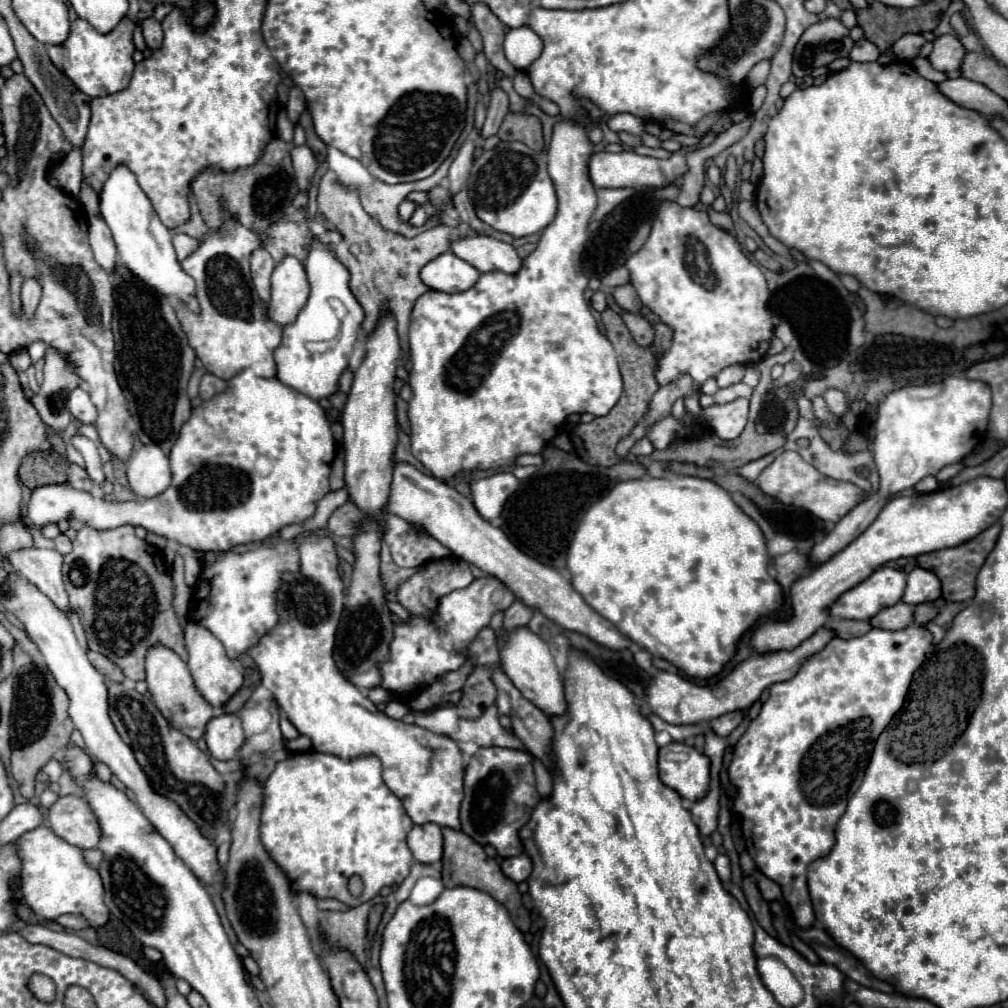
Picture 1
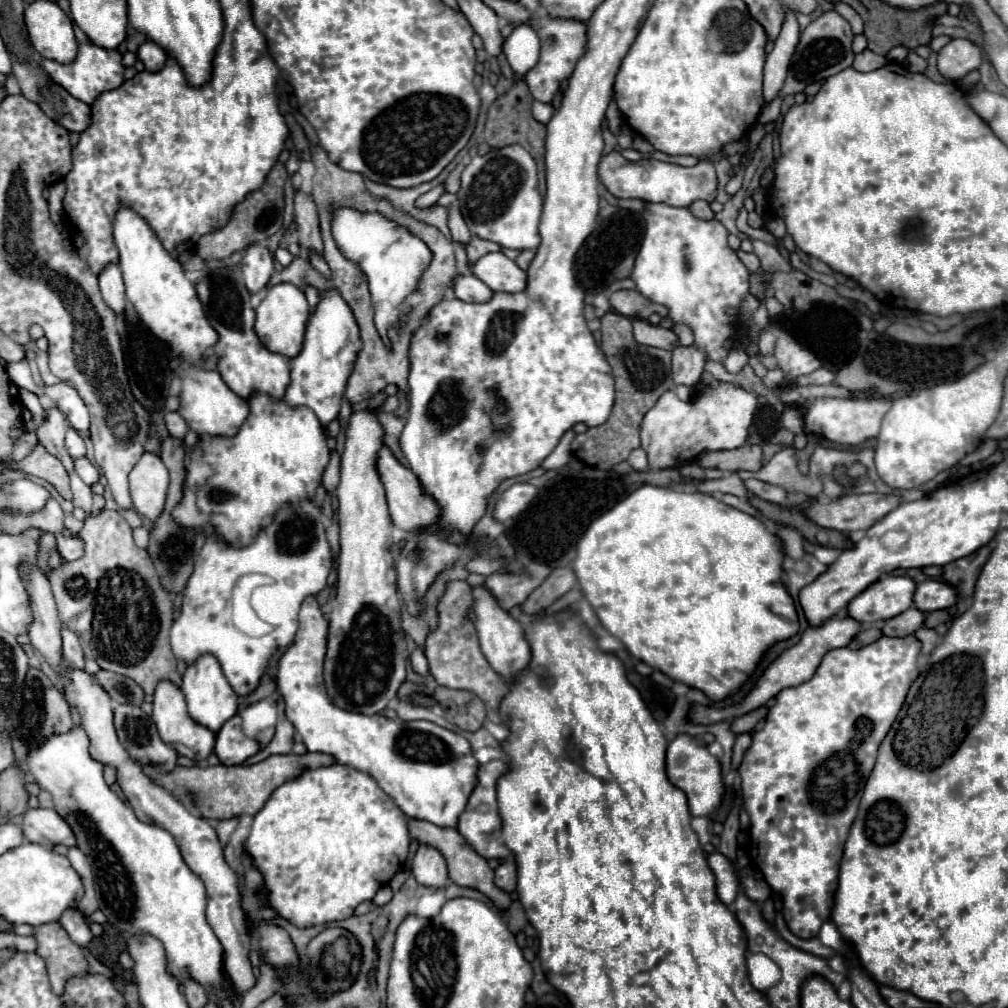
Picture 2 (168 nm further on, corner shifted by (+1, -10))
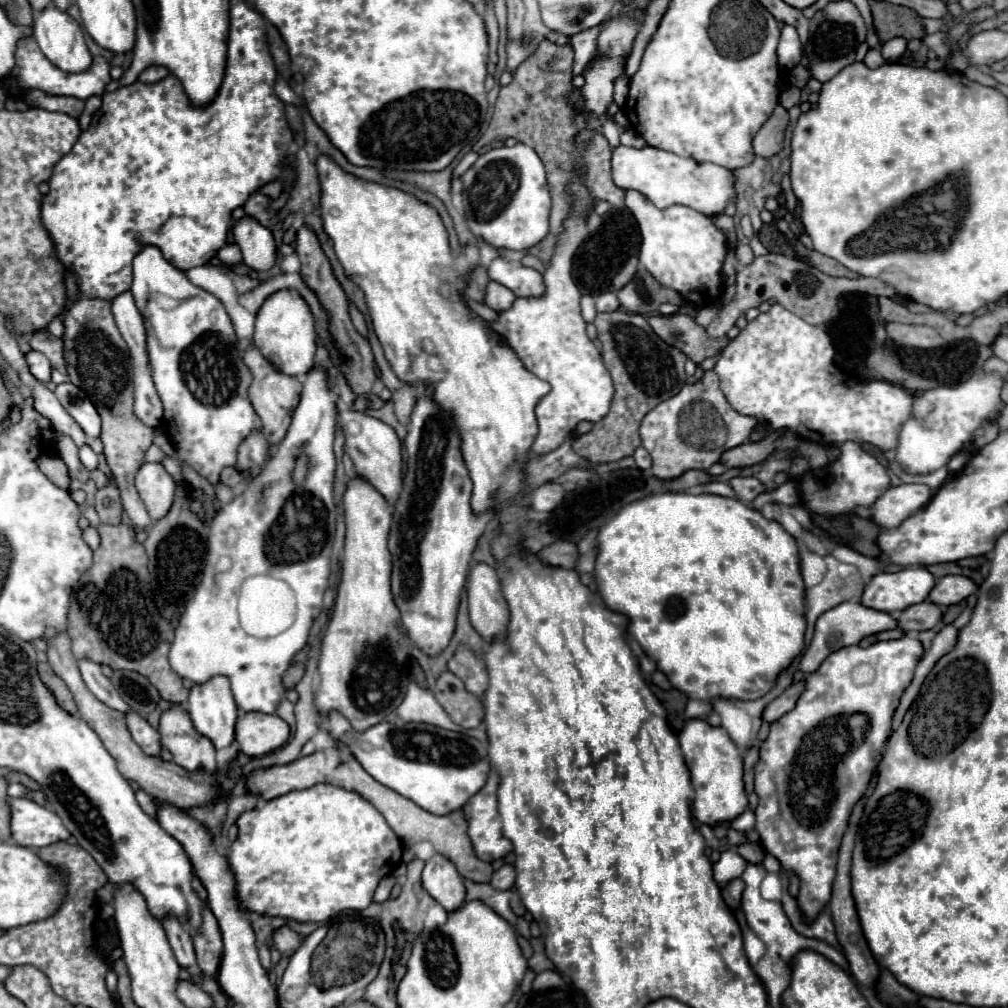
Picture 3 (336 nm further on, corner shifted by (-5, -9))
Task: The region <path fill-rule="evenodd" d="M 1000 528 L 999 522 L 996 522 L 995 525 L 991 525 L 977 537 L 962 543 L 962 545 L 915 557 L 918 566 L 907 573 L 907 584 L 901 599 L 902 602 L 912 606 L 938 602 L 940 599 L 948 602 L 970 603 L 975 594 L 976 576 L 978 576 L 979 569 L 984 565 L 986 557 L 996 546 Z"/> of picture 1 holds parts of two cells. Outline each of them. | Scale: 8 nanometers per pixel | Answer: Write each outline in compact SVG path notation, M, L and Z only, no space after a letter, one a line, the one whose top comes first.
M996 522L995 525L991 525L988 529L978 534L977 537L962 543L962 545L915 557L919 567L933 571L938 579L940 579L942 601L970 603L971 599L974 598L976 576L978 576L979 569L984 565L986 557L996 546L996 540L1001 531L1000 528L999 522Z
M917 566L907 573L907 584L902 602L916 606L921 603L938 602L941 595L941 581L933 571Z

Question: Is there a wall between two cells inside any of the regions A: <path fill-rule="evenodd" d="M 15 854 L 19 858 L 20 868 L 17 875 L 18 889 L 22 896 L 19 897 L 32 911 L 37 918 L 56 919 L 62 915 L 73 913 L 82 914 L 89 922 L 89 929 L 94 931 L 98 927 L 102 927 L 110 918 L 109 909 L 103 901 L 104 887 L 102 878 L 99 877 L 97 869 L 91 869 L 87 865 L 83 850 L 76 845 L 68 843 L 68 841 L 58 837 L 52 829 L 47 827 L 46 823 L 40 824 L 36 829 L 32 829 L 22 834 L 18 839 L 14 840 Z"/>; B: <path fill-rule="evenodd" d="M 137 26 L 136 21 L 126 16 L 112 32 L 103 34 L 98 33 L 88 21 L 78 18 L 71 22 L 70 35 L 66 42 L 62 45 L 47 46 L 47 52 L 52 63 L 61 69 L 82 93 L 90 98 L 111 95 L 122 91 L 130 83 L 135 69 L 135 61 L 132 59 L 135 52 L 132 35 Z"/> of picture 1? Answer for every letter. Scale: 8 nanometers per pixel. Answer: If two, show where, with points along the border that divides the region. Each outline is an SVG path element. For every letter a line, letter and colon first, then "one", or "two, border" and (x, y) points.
A: one
B: one

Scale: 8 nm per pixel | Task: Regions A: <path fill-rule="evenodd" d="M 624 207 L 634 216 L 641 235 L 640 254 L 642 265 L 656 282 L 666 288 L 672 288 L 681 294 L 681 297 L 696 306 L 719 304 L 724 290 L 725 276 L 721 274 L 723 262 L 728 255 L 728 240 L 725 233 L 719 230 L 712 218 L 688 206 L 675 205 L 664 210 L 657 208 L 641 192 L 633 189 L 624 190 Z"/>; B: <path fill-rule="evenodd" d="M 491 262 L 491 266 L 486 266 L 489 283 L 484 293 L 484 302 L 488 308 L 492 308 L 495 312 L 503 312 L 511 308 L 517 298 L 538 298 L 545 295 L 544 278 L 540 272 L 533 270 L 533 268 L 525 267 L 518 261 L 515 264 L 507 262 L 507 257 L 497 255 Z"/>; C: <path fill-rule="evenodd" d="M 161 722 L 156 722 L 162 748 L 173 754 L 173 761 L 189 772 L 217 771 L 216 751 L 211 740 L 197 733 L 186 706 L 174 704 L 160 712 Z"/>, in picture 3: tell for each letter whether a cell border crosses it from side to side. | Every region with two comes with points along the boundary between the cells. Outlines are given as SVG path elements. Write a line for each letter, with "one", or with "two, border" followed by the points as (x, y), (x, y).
A: one
B: two, border (490, 281), (498, 281), (508, 287), (518, 297)
C: one

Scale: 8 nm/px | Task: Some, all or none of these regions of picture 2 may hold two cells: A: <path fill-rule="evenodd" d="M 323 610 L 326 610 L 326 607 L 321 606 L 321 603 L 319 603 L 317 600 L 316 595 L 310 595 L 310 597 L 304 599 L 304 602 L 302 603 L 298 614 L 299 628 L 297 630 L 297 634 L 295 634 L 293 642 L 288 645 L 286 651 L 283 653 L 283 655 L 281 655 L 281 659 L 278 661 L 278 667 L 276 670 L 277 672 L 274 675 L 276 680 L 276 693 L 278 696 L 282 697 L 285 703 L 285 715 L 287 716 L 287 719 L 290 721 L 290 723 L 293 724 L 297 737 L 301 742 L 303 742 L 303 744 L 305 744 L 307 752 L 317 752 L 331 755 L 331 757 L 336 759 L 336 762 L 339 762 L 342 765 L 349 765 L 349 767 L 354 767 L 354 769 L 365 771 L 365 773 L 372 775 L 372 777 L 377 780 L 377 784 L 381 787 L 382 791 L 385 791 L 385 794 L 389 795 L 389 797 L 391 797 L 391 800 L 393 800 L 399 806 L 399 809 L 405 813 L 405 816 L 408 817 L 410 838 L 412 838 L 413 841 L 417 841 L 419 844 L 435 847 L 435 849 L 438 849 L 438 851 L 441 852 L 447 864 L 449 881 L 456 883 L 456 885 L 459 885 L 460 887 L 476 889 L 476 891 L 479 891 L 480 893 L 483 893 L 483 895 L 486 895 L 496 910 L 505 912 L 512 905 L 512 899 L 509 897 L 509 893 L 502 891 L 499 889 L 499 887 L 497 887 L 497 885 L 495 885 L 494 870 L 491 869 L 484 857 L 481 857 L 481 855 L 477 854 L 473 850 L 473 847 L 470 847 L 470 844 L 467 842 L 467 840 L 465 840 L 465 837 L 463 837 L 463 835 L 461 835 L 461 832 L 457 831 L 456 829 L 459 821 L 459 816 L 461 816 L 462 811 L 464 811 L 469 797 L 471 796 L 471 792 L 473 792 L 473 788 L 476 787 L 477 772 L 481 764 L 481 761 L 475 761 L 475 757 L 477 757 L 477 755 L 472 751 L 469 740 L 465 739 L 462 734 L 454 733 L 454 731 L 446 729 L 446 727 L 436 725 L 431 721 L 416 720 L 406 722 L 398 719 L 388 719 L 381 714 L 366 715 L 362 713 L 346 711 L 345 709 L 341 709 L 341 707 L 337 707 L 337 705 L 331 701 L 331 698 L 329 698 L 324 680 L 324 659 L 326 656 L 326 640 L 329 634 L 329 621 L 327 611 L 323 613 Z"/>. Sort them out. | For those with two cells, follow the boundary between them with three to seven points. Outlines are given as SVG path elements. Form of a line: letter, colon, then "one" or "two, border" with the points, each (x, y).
A: two, border (408, 818), (432, 822), (436, 826), (455, 828)

